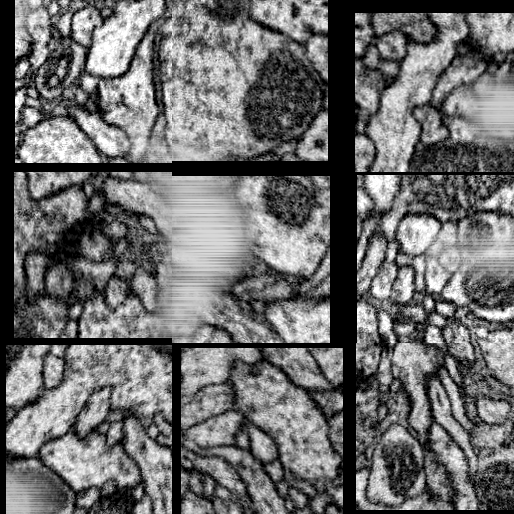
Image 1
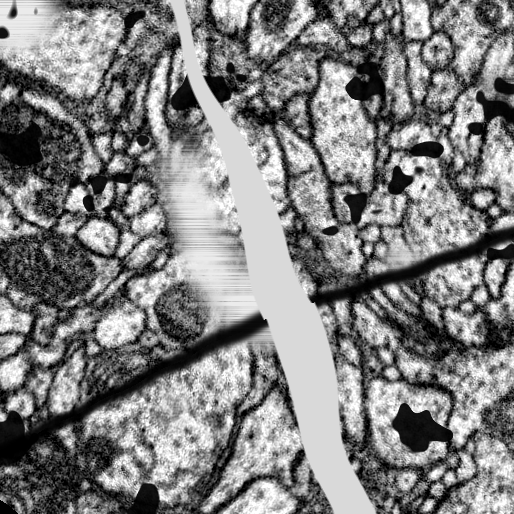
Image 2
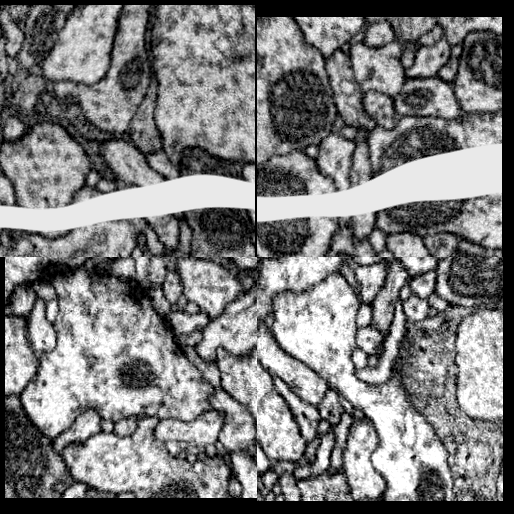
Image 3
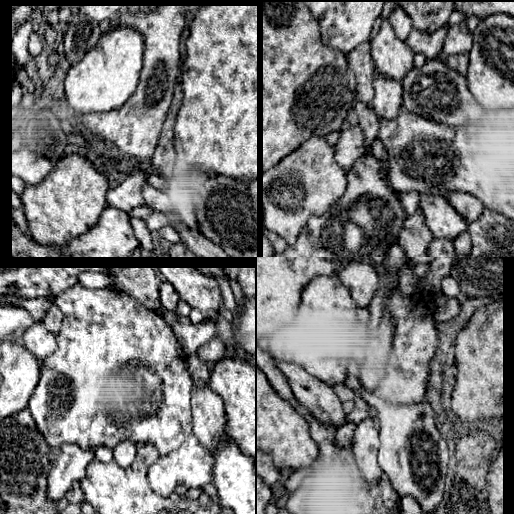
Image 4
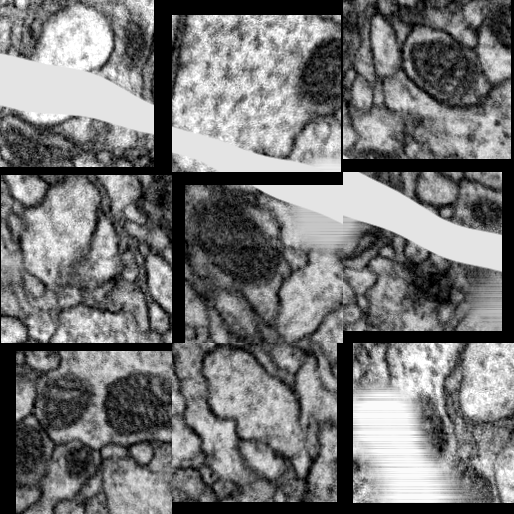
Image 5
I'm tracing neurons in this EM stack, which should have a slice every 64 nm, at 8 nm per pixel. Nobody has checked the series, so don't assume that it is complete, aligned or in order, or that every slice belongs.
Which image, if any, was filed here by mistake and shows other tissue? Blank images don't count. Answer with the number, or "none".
none

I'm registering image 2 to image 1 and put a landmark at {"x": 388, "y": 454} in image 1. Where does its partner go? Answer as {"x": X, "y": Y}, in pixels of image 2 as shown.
{"x": 280, "y": 31}

